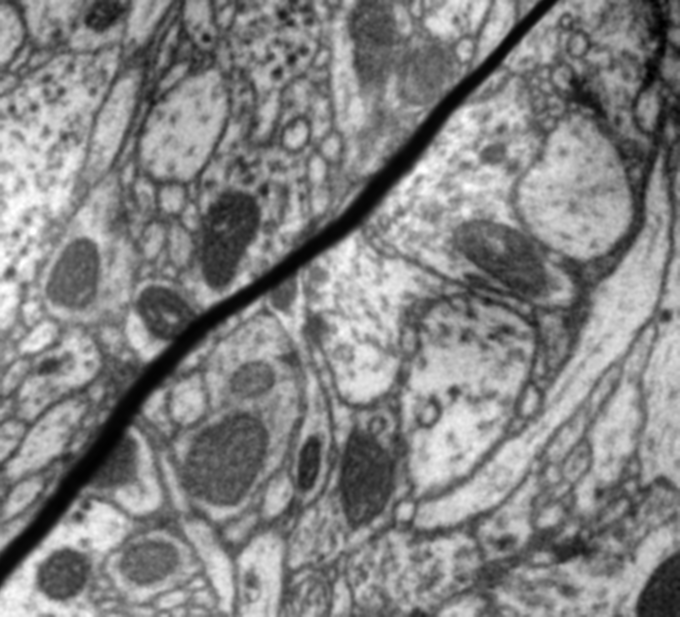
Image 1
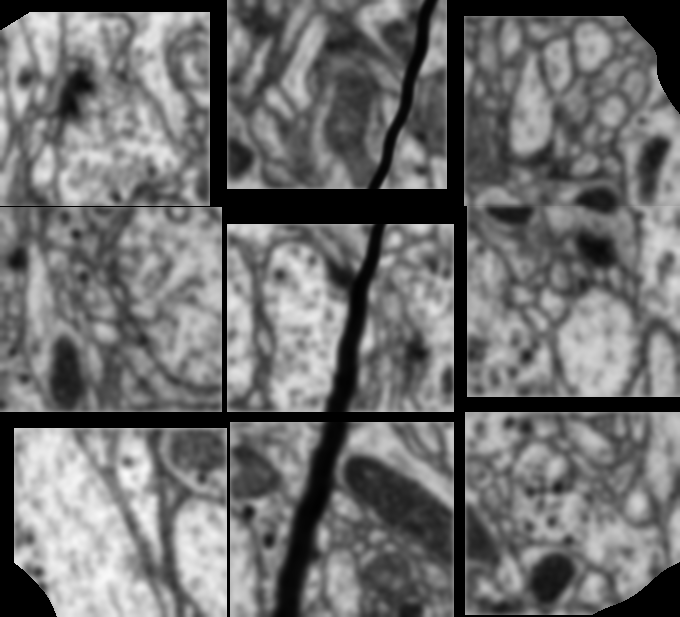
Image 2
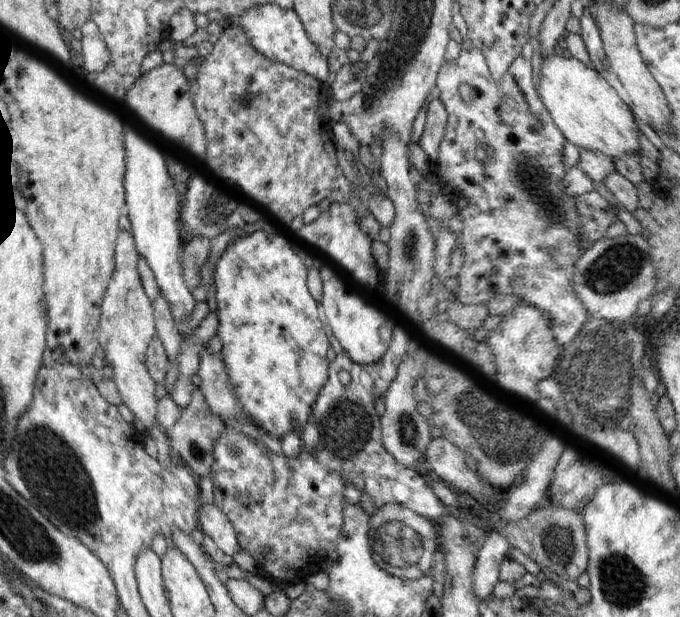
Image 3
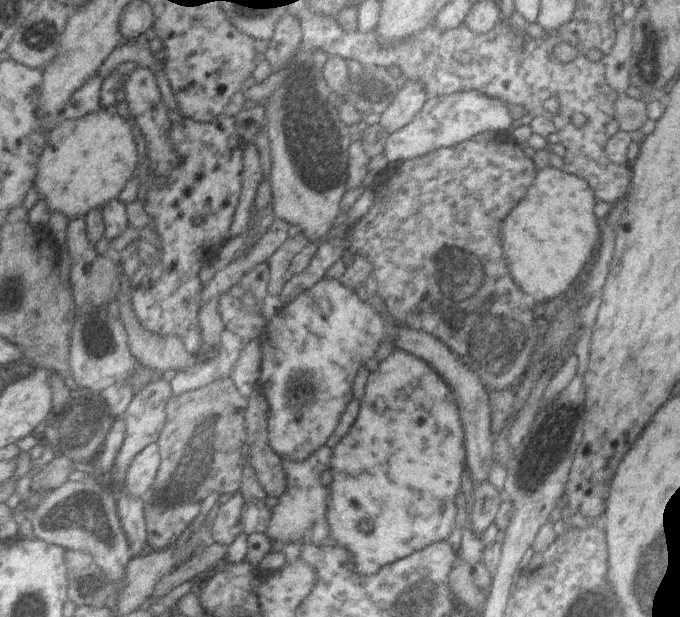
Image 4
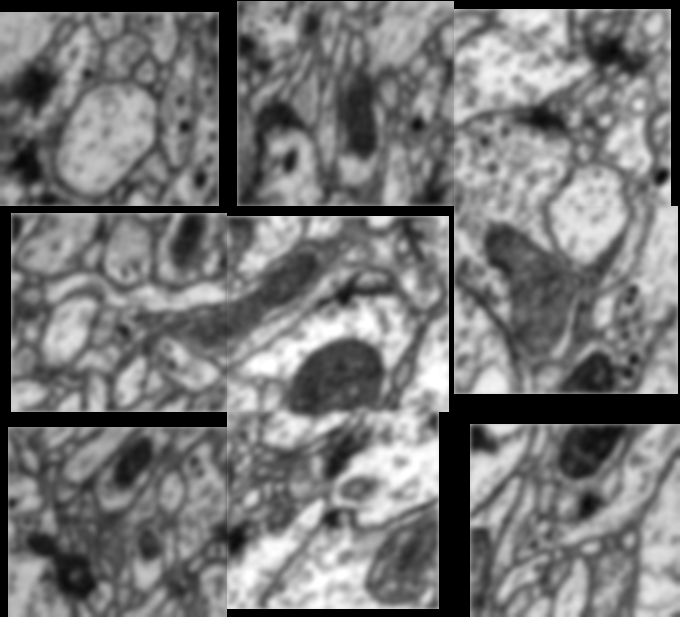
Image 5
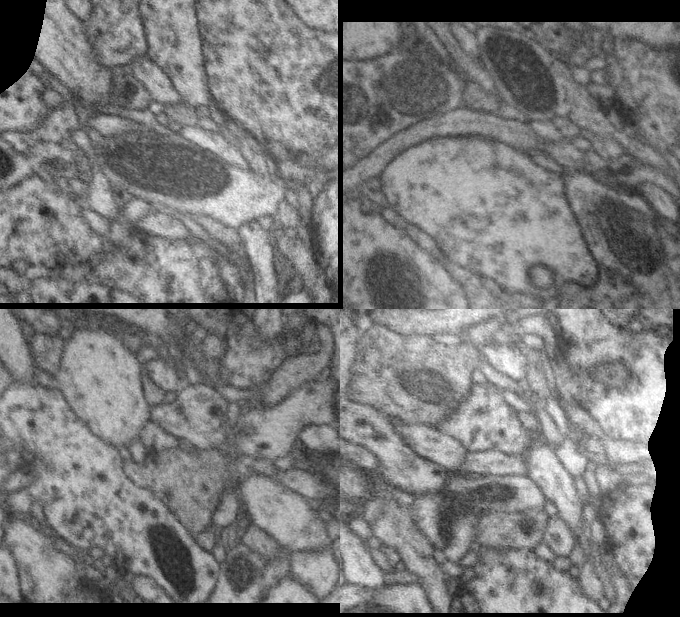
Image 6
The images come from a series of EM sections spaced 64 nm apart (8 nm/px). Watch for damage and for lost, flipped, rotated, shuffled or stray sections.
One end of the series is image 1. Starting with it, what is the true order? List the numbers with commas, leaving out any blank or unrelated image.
1, 3, 2, 4, 6, 5

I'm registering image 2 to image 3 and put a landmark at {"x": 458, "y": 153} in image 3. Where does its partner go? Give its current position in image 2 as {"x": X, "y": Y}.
{"x": 428, "y": 395}

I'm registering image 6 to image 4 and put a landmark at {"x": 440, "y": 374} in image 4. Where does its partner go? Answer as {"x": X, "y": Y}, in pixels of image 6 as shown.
{"x": 414, "y": 141}

